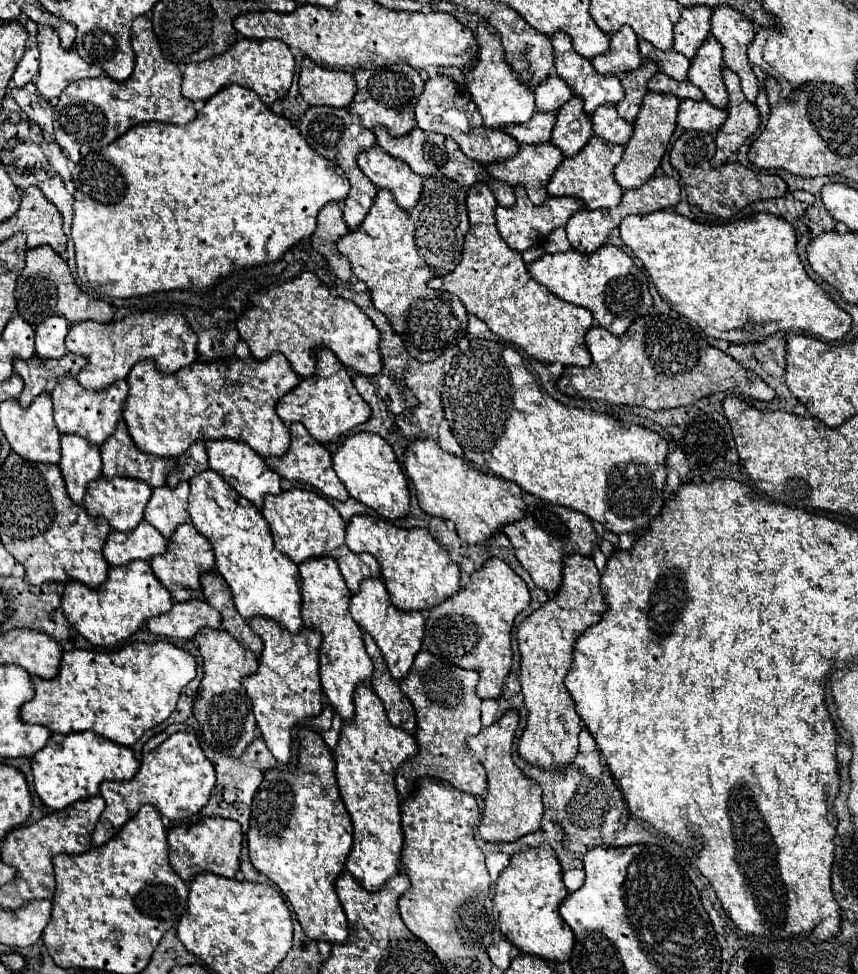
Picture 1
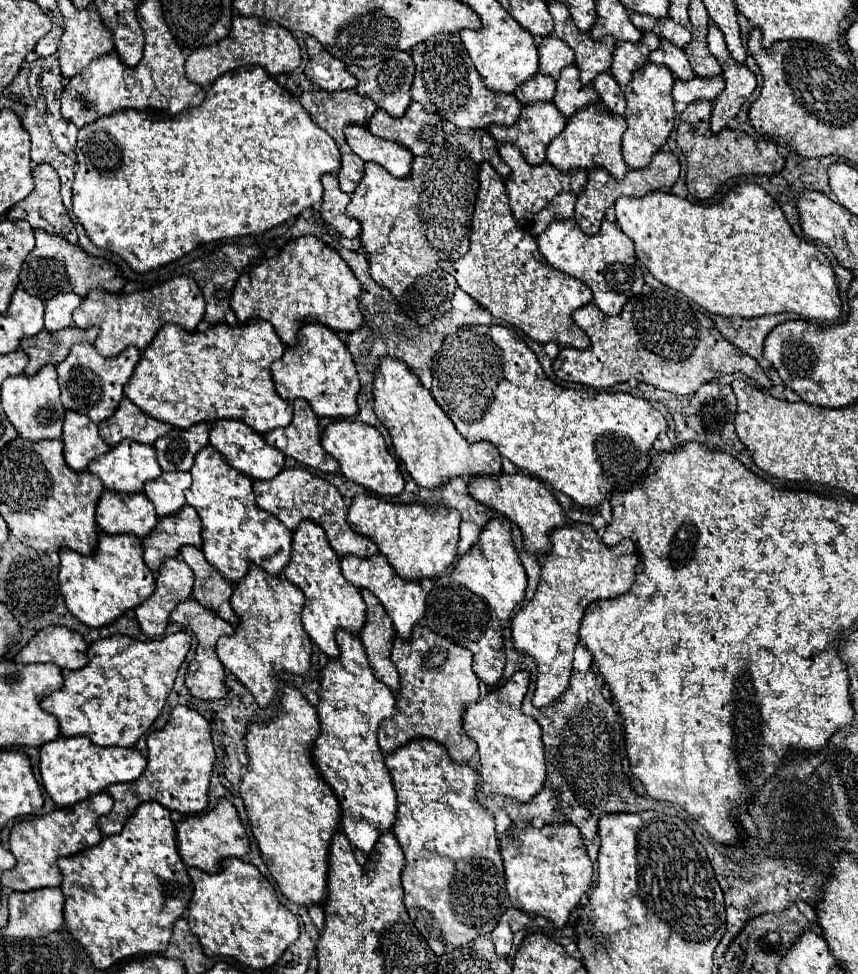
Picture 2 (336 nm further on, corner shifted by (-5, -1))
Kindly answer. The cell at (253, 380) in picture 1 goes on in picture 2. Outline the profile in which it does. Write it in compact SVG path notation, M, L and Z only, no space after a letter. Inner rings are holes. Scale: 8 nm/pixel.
M261 319L235 327L219 323L203 333L163 325L127 381L125 397L153 419L179 429L205 421L237 419L259 435L267 435L269 431L287 427L293 417L291 403L277 395L271 377L271 363L281 359L285 349L271 323Z

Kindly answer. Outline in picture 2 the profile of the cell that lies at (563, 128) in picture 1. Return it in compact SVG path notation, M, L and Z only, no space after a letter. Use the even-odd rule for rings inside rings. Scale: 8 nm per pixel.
M575 65L565 67L565 71L561 71L553 103L559 107L565 119L571 119L577 111L593 105L597 99L597 91L593 87L583 87L583 83L579 81L579 71Z

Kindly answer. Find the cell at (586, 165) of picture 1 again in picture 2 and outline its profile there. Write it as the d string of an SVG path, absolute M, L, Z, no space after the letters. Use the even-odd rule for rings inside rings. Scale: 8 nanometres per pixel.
M597 101L593 107L585 107L583 111L575 113L571 121L567 121L565 131L553 139L553 143L547 147L547 163L563 173L571 171L593 171L597 167L605 169L615 181L621 181L629 167L625 165L621 157L621 135L625 133L625 117L611 115L601 101Z

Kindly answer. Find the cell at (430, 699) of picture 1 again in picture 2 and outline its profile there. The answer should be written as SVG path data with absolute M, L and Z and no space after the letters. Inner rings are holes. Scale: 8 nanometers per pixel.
M419 627L419 629L413 631L409 641L403 641L403 639L395 637L393 651L391 651L391 661L395 663L395 667L399 671L401 689L399 689L399 695L397 695L397 713L395 713L395 717L383 721L383 725L379 729L379 747L381 747L381 751L389 755L397 747L403 747L411 741L431 739L431 741L441 743L447 749L451 761L455 761L459 765L467 765L473 759L473 755L477 753L477 747L475 747L475 741L471 741L465 735L465 731L461 729L463 713L465 713L467 705L471 705L479 699L479 679L471 669L471 661L473 661L471 651L443 639L441 635L435 635L433 631L427 631L425 627Z

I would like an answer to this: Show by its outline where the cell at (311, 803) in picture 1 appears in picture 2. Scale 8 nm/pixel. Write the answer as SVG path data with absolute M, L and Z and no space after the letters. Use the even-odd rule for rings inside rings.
M287 687L281 697L279 715L267 725L253 723L245 735L249 763L241 779L241 797L249 825L279 891L287 901L301 907L323 907L327 903L329 845L341 827L339 799L311 755L319 733L321 725L315 707L301 691Z

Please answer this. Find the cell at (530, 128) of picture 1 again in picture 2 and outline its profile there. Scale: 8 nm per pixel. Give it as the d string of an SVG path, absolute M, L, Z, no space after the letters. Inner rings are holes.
M537 73L535 79L529 79L515 91L515 97L519 99L521 105L533 105L539 101L551 101L555 95L555 79Z

